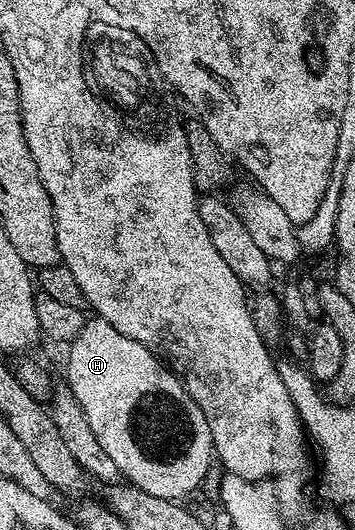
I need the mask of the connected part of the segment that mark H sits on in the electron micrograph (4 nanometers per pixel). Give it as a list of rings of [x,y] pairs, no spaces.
[[[90,317],[85,320],[83,328],[74,340],[68,344],[70,352],[66,355],[66,379],[65,386],[70,388],[70,392],[80,401],[80,409],[84,409],[84,417],[88,417],[88,425],[92,425],[92,433],[96,433],[96,441],[116,461],[116,469],[120,469],[123,480],[126,483],[138,487],[144,493],[152,493],[152,497],[161,499],[173,499],[175,501],[185,500],[185,495],[190,495],[206,479],[206,474],[210,471],[210,462],[215,462],[214,446],[212,445],[212,429],[208,429],[208,420],[204,418],[204,413],[196,401],[184,389],[184,385],[178,379],[178,376],[166,366],[162,360],[155,357],[140,341],[132,341],[132,337],[124,337],[124,333],[119,333],[117,329],[112,329],[108,321],[97,317]]]

